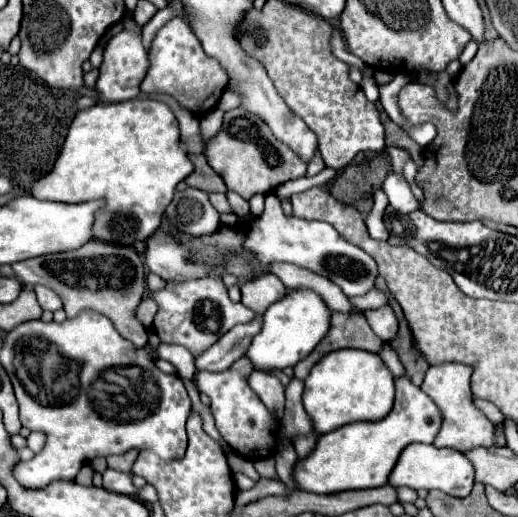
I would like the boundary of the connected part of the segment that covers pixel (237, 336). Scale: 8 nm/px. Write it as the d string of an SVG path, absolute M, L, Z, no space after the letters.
M257 316L251 324L239 324L231 328L225 336L221 336L221 340L217 340L217 344L213 344L207 352L195 358L197 372L227 370L233 362L237 362L245 354L245 348L249 348L249 340L253 340L257 328L261 328L261 316Z

